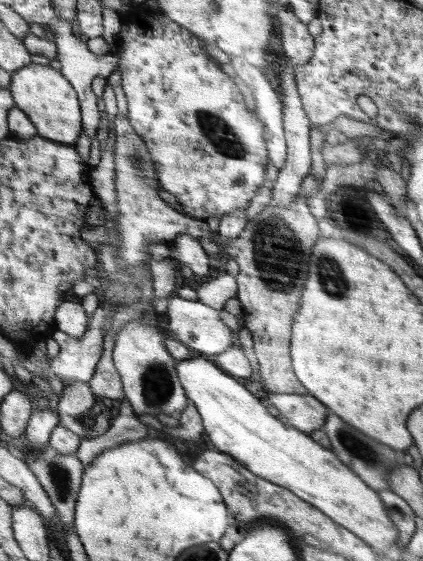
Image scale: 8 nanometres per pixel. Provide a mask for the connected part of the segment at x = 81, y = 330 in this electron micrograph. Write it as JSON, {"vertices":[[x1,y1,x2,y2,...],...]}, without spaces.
{"vertices":[[72,294,62,303,57,314,58,329,82,338,89,331,90,318,82,307,82,298]]}

